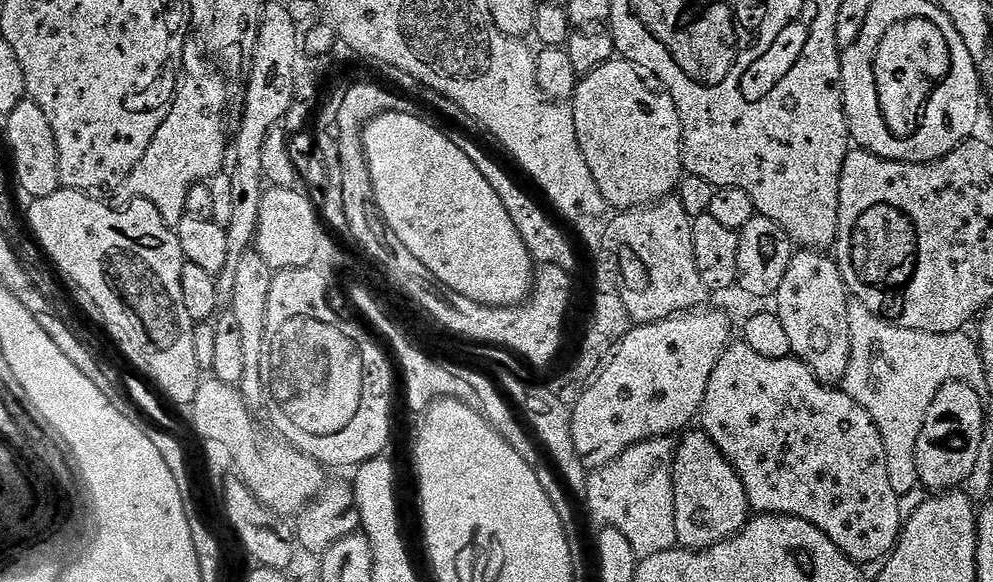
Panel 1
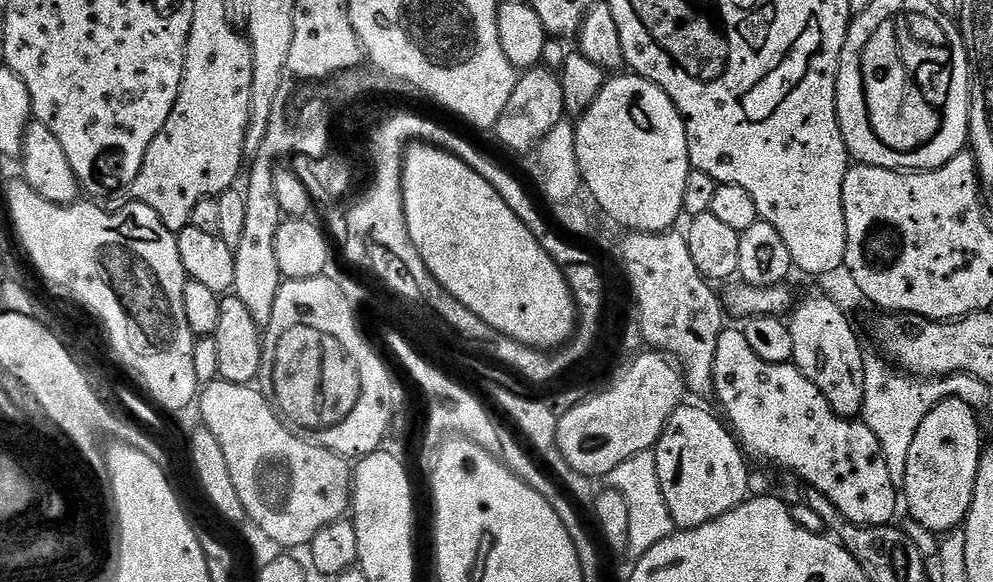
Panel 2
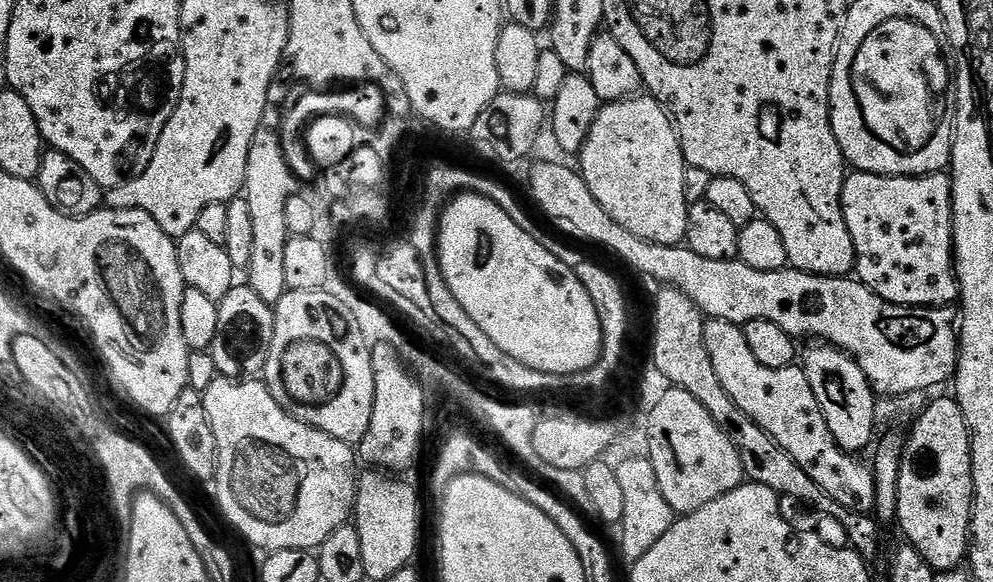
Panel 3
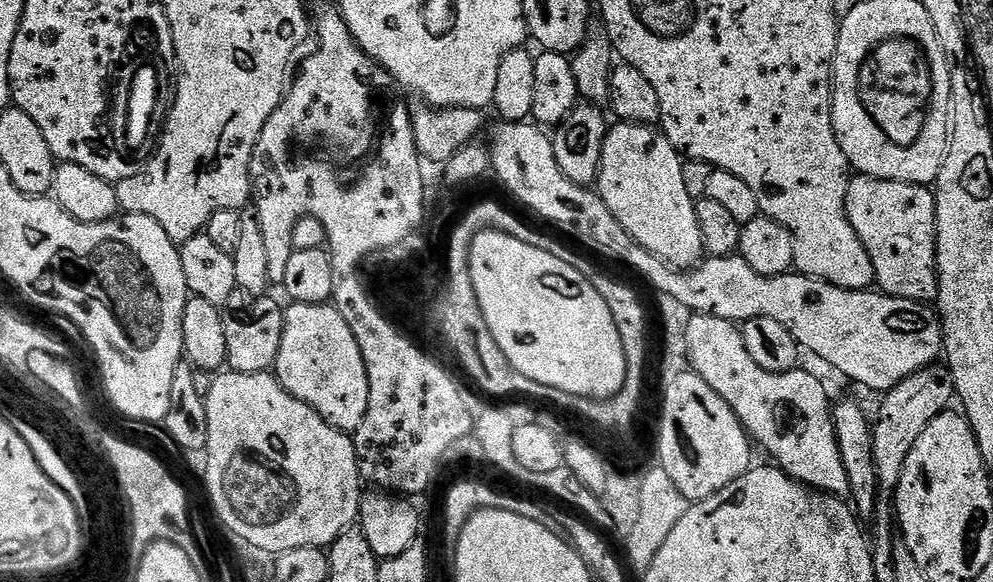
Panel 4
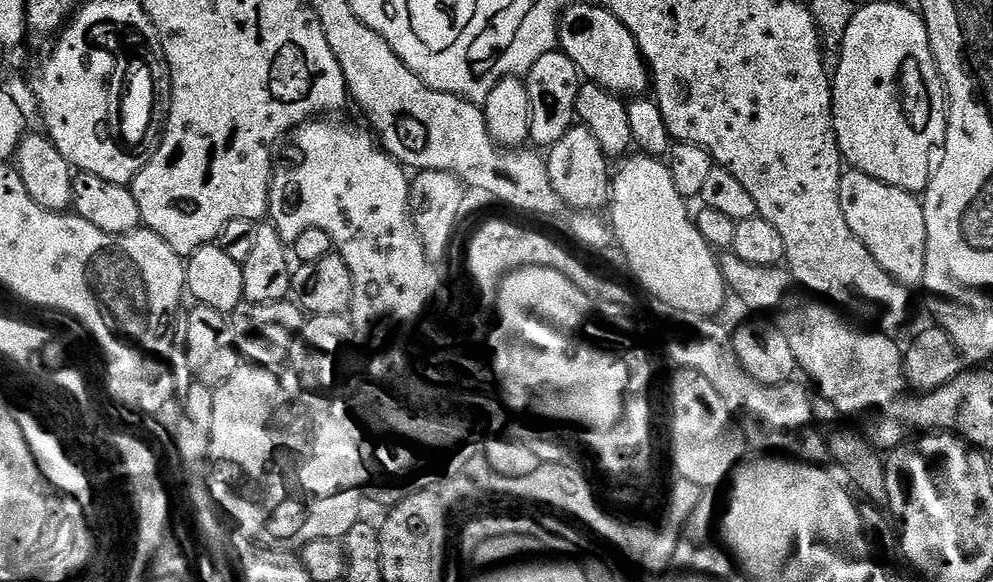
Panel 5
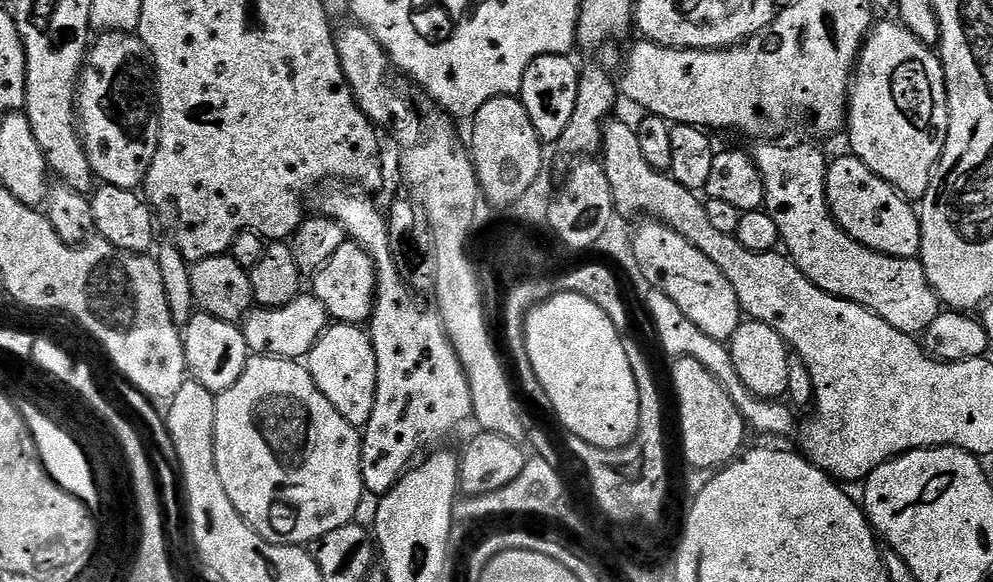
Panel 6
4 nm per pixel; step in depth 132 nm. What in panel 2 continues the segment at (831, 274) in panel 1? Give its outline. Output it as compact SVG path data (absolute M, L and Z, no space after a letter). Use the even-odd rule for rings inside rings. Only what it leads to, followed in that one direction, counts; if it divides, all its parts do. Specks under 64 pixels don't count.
M808 296L791 309L786 323L794 342L791 363L830 402L842 417L856 418L864 411L864 358L866 349L860 345L848 316L828 296Z

